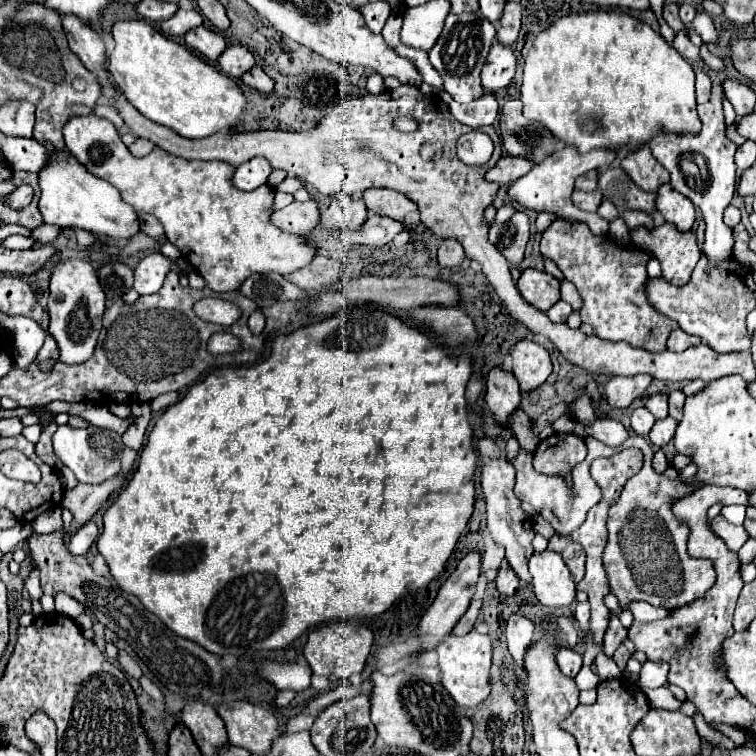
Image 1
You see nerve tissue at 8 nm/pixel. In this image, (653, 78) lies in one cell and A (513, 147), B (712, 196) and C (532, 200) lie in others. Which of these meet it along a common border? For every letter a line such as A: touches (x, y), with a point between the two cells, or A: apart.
A: touches (536, 123)
B: touches (686, 133)
C: touches (590, 151)

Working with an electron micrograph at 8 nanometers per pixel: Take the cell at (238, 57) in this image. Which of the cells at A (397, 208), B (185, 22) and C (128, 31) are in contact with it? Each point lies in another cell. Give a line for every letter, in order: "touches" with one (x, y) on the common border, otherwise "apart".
A: apart
B: apart
C: touches (227, 75)

